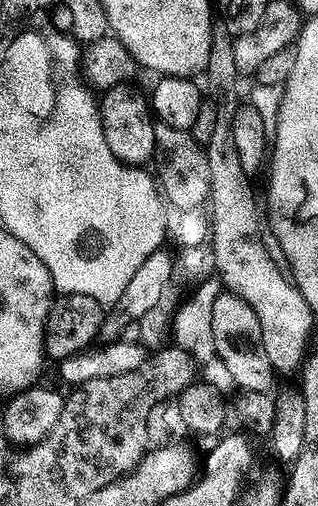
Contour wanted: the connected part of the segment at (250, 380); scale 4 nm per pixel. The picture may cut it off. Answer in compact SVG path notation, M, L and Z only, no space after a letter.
M227 291L217 292L212 312L212 326L216 357L224 364L225 371L232 376L236 387L272 393L274 370L266 355L266 347L262 347L262 327L258 323L258 315L254 315L254 307L250 307L250 303L246 303L246 299L238 295Z

